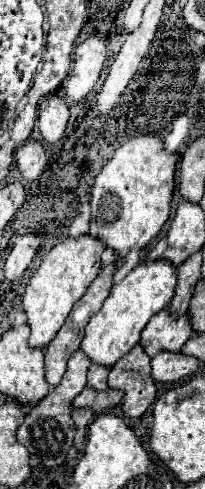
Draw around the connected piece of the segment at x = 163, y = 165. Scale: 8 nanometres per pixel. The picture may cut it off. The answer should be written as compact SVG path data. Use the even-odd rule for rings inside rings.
M136 136L122 144L106 162L92 186L90 236L102 240L124 258L130 250L142 250L156 238L170 216L174 192L176 156L164 150L164 142L154 136Z

